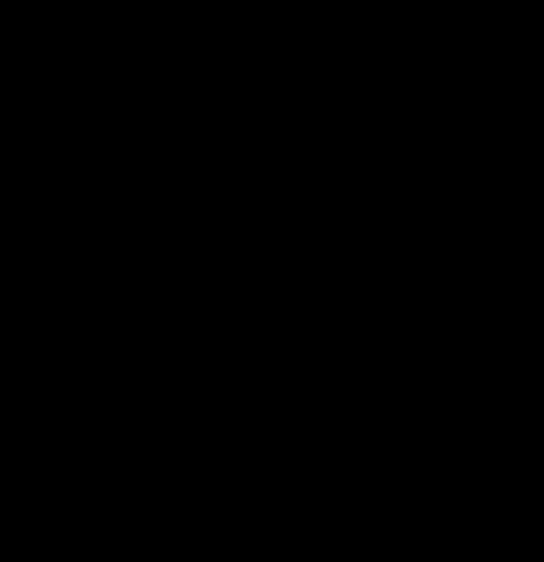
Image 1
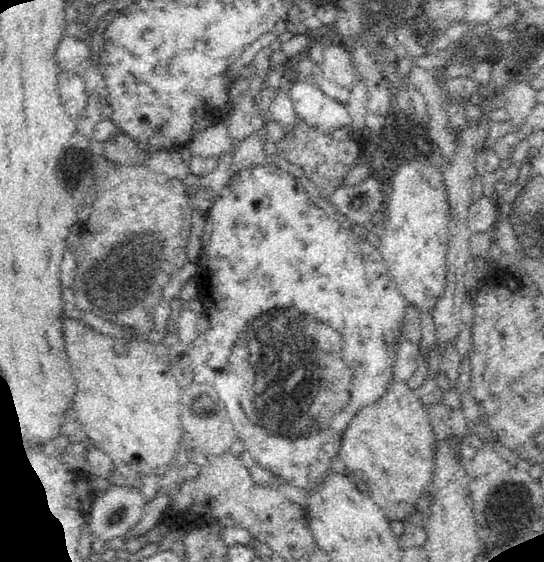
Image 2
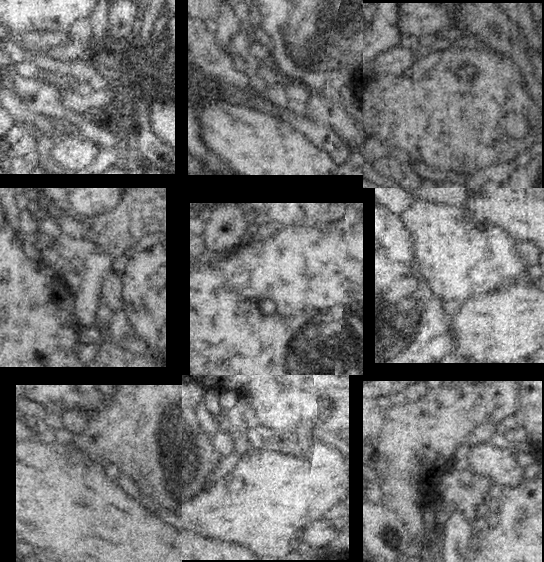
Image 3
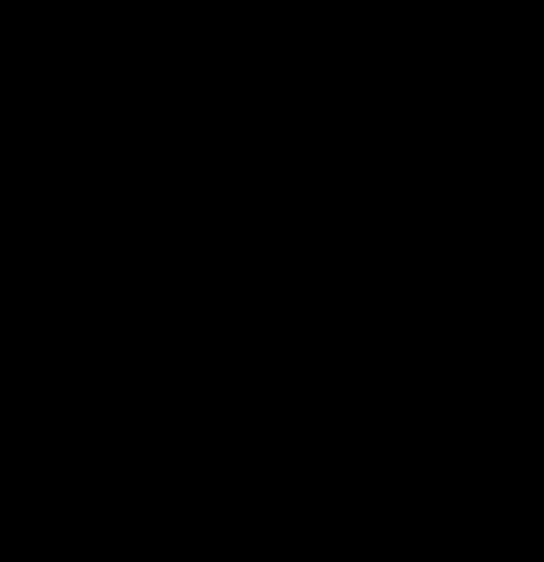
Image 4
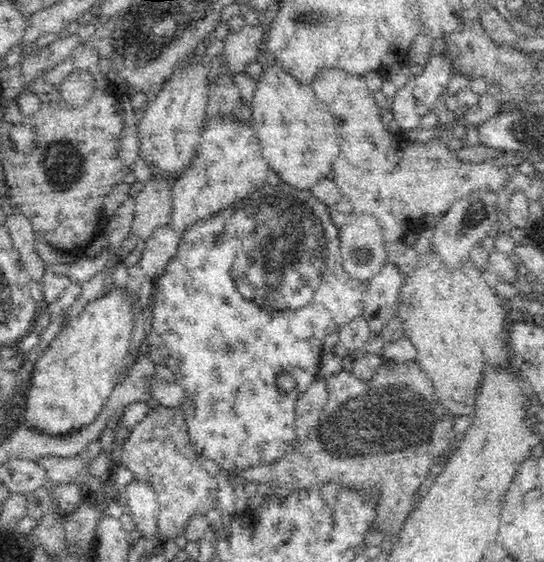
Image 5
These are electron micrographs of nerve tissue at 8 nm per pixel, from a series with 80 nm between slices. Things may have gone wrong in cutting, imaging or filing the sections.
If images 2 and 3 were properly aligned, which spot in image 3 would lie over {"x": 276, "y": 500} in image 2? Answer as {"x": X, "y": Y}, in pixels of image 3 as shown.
{"x": 453, "y": 391}

